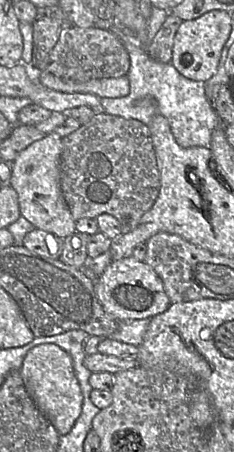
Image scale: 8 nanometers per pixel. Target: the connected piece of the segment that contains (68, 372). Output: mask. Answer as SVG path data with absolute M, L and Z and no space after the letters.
M55 344L37 345L26 354L20 373L30 397L40 412L60 436L67 435L79 418L83 403L83 394L69 354Z

